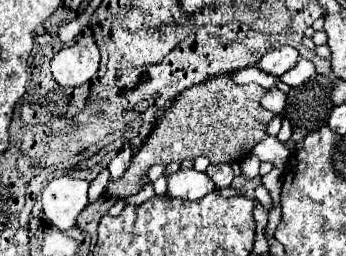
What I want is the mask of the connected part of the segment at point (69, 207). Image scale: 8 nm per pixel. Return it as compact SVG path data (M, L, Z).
M67 175L53 179L41 193L45 217L61 231L71 229L77 223L79 213L89 203L87 189L89 183L83 179L73 179Z

